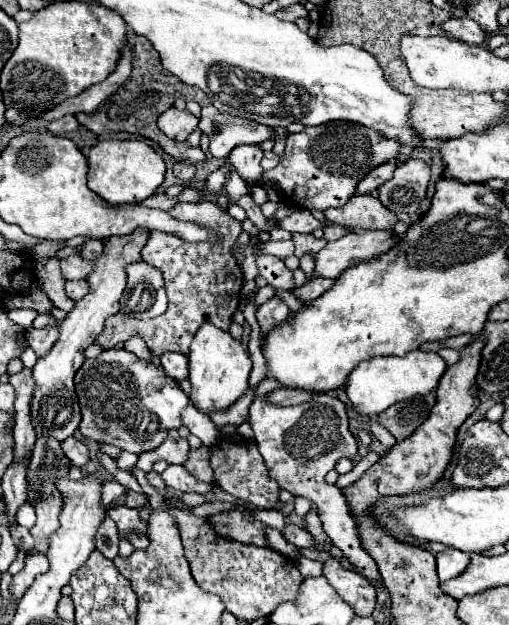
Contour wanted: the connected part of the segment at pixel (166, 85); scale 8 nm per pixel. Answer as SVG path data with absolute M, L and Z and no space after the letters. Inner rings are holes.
M135 37L135 57L133 57L133 71L131 77L119 87L115 95L111 95L105 103L95 113L77 113L77 121L87 127L93 133L107 133L107 131L127 131L127 133L137 133L143 135L151 141L155 141L167 155L171 155L175 161L187 161L187 163L201 163L205 161L205 153L197 147L191 147L189 143L179 143L169 137L165 137L157 129L157 117L165 113L169 107L173 107L173 101L177 97L183 99L199 99L199 89L185 85L181 79L171 75L161 67L159 53L153 49L149 39L145 37ZM159 75L159 79L155 79Z

